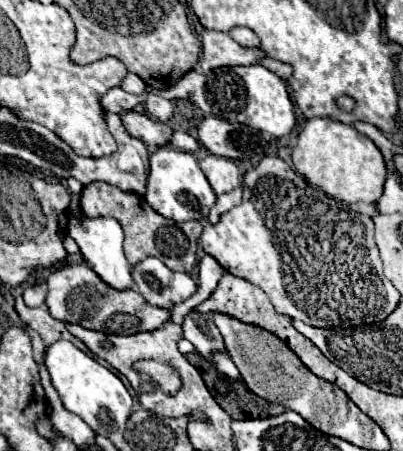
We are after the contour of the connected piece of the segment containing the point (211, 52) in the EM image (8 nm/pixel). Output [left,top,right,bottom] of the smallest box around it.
[194,31,266,73]

